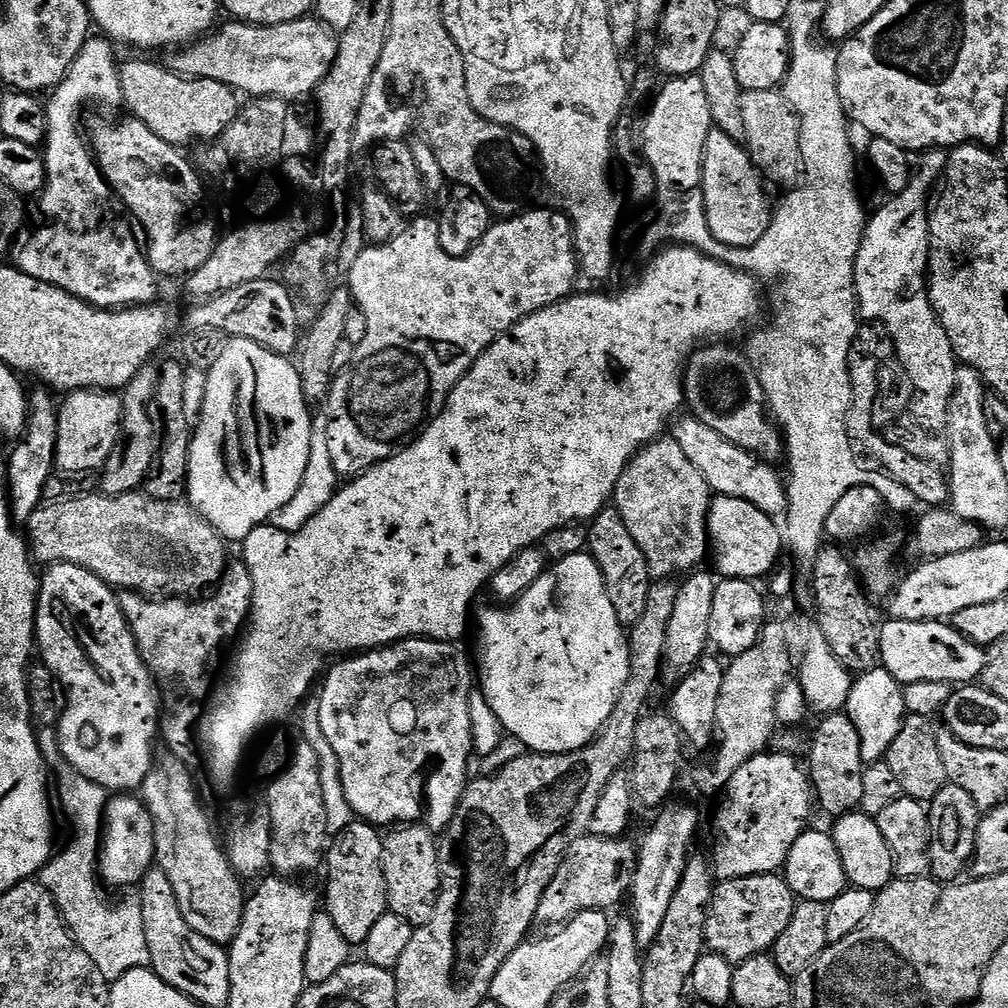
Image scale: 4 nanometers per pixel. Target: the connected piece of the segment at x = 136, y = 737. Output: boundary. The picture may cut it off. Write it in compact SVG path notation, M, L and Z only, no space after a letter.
M53 564L47 569L48 572L39 577L38 595L36 598L36 630L34 633L34 644L38 649L39 659L46 665L60 681L60 687L64 689L64 712L60 715L58 731L60 733L60 749L67 758L68 764L94 782L102 786L112 794L128 794L133 790L139 789L140 784L146 778L146 774L152 765L154 747L152 748L152 736L157 735L158 721L162 711L162 696L154 687L154 677L144 665L144 659L138 654L138 646L134 642L131 630L128 629L128 620L124 616L124 611L120 609L120 601L117 593L109 588L104 581L99 580L95 574L79 568L73 564Z

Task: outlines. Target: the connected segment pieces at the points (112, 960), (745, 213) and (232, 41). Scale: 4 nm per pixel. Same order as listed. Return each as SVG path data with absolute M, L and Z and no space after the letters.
M84 840L81 844L72 844L69 846L65 852L57 851L53 855L52 859L40 869L38 873L38 883L45 890L52 895L54 902L56 903L56 908L60 912L60 917L64 919L64 924L68 928L68 931L71 932L72 937L76 939L76 944L82 950L86 950L86 954L90 954L90 962L94 962L94 966L98 966L98 970L102 970L102 974L106 977L109 982L115 982L118 978L125 976L130 970L135 968L146 968L150 965L150 946L146 946L146 926L142 922L142 910L140 909L139 903L135 899L132 900L120 900L115 904L110 897L107 896L109 893L106 891L105 885L102 883L98 875L98 848L97 845L92 845L90 841Z
M715 130L709 132L702 154L699 189L705 200L710 234L718 243L735 248L754 246L754 242L758 242L758 238L762 238L762 234L770 230L774 199L772 200L767 187L769 185L764 173L757 168L741 141Z
M319 18L281 24L221 23L216 31L189 43L180 56L178 71L192 79L210 78L236 89L245 97L277 96L289 102L311 97L326 78L336 57L338 36Z

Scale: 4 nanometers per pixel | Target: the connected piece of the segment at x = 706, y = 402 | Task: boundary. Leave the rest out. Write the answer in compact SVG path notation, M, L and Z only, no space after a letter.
M712 342L697 347L689 355L684 366L684 398L687 407L691 415L706 422L710 430L718 430L722 438L742 446L747 452L753 452L765 462L775 462L779 456L781 459L784 441L768 411L760 377L756 374L753 361L728 344L731 343Z

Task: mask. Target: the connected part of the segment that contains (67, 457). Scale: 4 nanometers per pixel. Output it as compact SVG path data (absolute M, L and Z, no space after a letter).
M81 390L67 393L63 400L57 414L55 467L64 472L95 473L104 467L120 437L123 399L112 390Z

